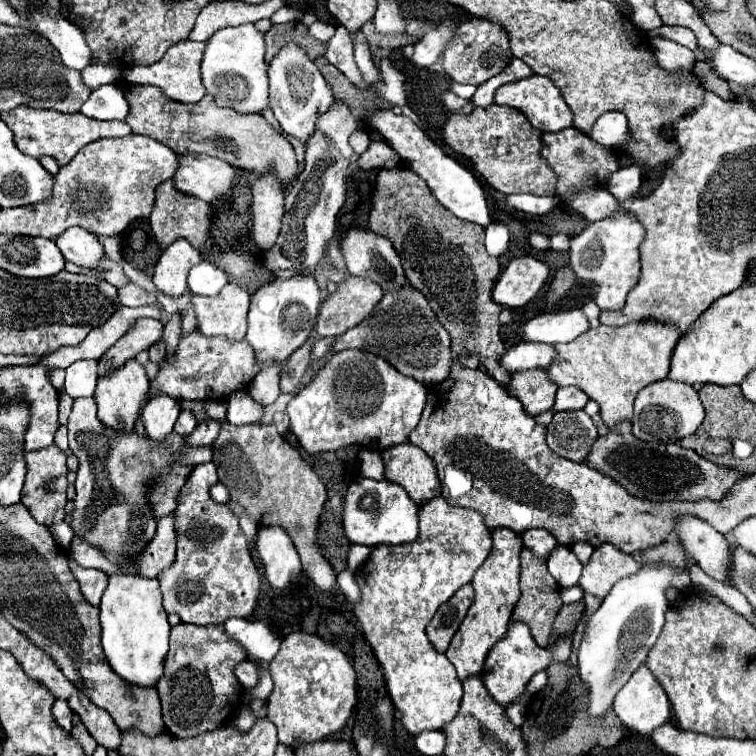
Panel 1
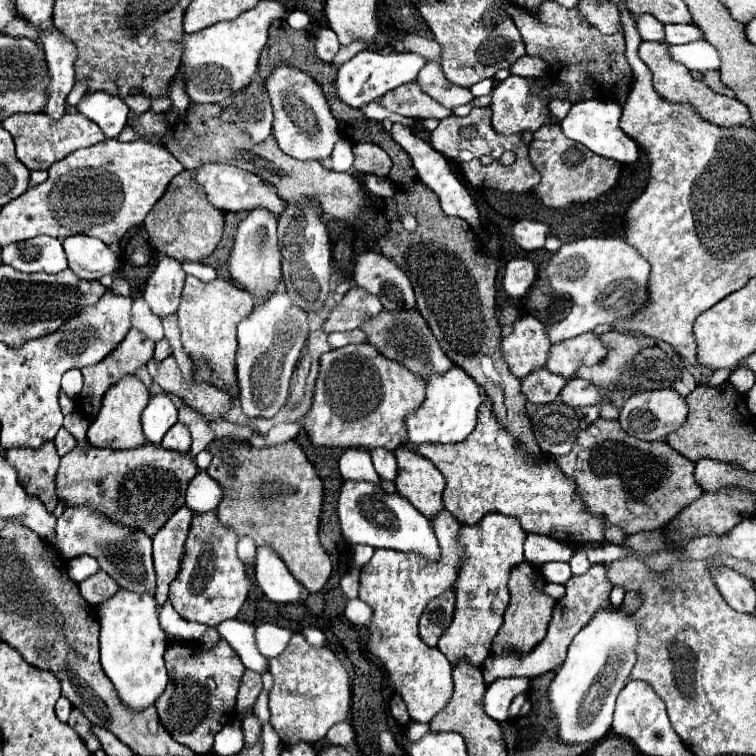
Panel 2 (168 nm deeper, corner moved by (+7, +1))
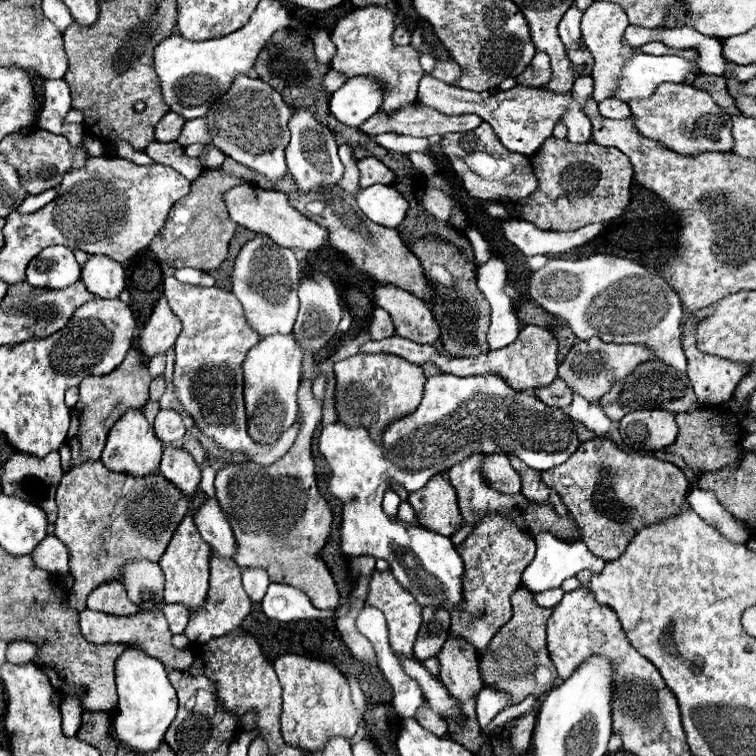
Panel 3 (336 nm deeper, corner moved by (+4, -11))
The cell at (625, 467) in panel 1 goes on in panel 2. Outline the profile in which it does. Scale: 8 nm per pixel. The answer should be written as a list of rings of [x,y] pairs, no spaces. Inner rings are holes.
[[[600,418],[584,428],[574,448],[556,462],[566,476],[576,480],[588,510],[604,516],[608,524],[620,526],[626,534],[662,528],[702,494],[694,478],[694,462],[688,462],[666,442],[644,442],[628,436],[618,420]]]

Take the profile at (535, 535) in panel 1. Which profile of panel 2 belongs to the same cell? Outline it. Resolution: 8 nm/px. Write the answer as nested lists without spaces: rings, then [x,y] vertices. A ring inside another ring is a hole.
[[[530,532],[524,540],[524,556],[530,564],[544,564],[550,560],[564,560],[572,558],[574,550],[560,540],[552,540],[550,536],[540,536]]]

